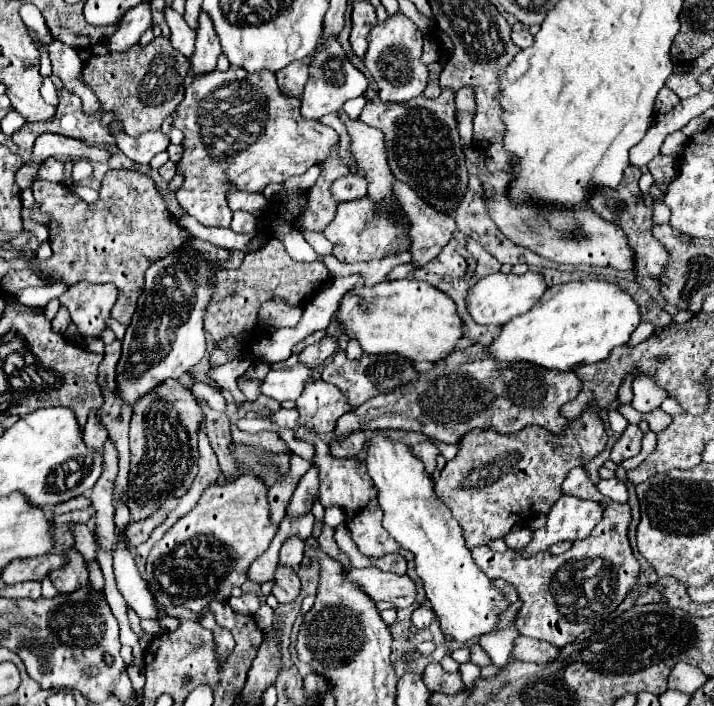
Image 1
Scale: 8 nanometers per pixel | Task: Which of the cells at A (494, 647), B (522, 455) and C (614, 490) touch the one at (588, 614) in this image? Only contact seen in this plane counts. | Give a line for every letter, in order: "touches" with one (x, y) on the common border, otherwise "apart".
A: touches (517, 629)
B: touches (567, 475)
C: touches (609, 497)

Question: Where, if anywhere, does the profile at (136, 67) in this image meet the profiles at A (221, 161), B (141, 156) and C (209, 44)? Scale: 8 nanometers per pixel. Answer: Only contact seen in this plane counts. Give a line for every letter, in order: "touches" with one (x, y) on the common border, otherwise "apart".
A: touches (184, 95)
B: touches (134, 135)
C: touches (190, 67)

